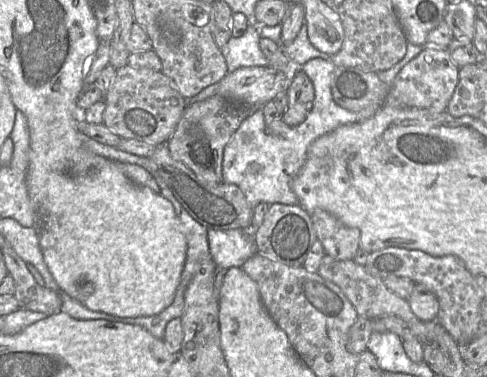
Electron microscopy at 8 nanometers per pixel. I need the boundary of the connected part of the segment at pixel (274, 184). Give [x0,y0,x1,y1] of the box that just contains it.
[222,58,380,209]

